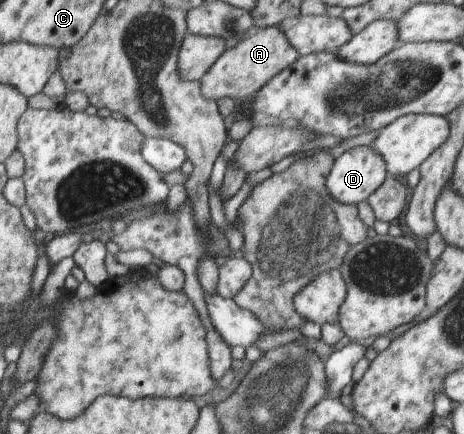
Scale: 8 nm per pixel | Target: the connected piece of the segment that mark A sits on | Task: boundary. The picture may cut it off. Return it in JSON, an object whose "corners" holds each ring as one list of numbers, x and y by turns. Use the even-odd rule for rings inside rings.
{"corners":[[271,25,254,29,247,37,240,40,233,48,229,48,216,60,215,66,200,78,204,96,209,100,233,98,241,103,252,99,265,84,271,82,287,67,291,67,300,53,285,36,279,25]]}

